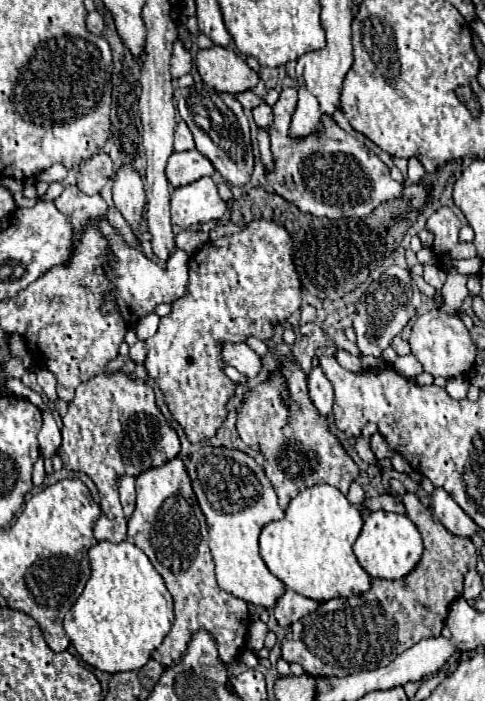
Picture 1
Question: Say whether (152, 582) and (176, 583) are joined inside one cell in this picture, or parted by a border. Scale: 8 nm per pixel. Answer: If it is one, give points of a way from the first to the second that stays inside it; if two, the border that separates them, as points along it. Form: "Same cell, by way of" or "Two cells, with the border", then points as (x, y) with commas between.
Two cells, with the border (127, 540), (145, 552), (155, 570), (163, 578), (167, 590), (169, 590), (173, 597), (174, 622), (172, 623), (171, 631), (165, 638)

